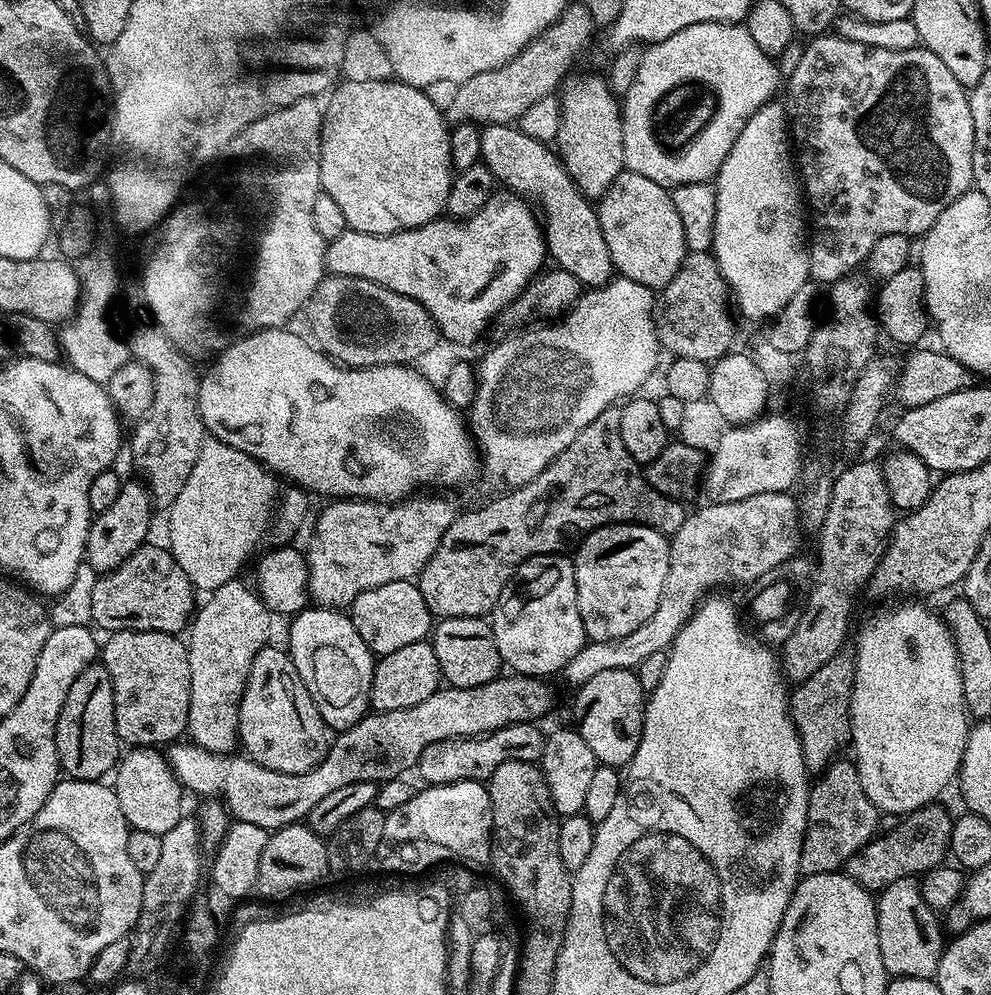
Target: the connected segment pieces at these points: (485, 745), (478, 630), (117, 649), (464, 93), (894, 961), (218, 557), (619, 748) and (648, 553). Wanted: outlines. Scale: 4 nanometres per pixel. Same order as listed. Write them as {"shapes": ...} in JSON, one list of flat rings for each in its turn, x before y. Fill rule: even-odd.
{"shapes":[[[535,723,511,724,502,730,488,732,484,736,462,736,442,742,434,742,434,746,426,746,420,755,418,773,425,785,453,784,467,780,487,782,502,766,502,762,530,762,536,764,544,755,545,733,539,732]],[[478,616,443,618,430,636,434,654,438,654,440,675,451,687,473,688,496,679,502,672,498,642,494,642,491,623]],[[142,630,114,632,107,639,102,644,102,663,112,683,114,726,121,745,151,748,179,741,187,733,190,714,187,643,171,632]],[[582,2,569,3,568,8,558,17,553,24,536,39,530,41,525,48,519,49,516,57,494,70,486,70,482,74,474,74,474,78,466,78,461,84,455,85,452,101,448,108,443,109,444,118,450,126,475,122,481,125,490,124,509,124,519,121,528,107,533,102,539,102,540,99,553,95,563,85,566,77,573,71,576,59,580,56,580,51,588,44,588,39,592,36,594,21,590,10]],[[907,876,898,882,890,882,890,886,878,893,875,901,878,950,882,954,882,966,889,977,933,979,946,947,946,932,941,921,940,924,936,921,939,920,937,913,932,911,920,892,920,880]],[[205,438,198,450,198,462,186,478,186,486,174,498,172,507,167,509,168,541,172,557,186,570,193,589,211,594,215,588,241,575,240,567,252,556,252,551,260,544,260,539,268,532,268,523,272,520,272,507,276,504,276,484,278,480,260,461,226,446,226,442]],[[631,668,602,670,602,674,594,674,594,678,590,678,590,682,579,685,577,692,580,693,576,696,576,705,572,708,572,716,576,719,574,727,580,733,582,742,586,742,586,746,590,746,590,750,594,752,594,758,601,765,617,770,623,769,634,758,644,729,646,693,642,690,642,686,638,686,635,671]],[[609,524,579,541,574,552,578,614,589,641,626,638,654,614,670,566,669,543,663,532,644,524]]]}

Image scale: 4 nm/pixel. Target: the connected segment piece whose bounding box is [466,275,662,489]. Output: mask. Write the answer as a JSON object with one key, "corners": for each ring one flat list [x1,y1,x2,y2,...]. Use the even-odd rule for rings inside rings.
{"corners":[[617,275,607,284,589,287,577,300,575,306,568,309,555,322,548,322,543,326,529,326,523,332,507,336,505,340,493,343,491,346,493,348,481,358,476,368,476,393,466,409,466,427,478,449,483,471,485,473,488,471,496,480,505,480,509,489,521,488,523,484,538,478,538,474,542,474,542,470,546,470,546,466,550,466,552,460,558,458,558,454,562,454,562,450,566,450,566,446,570,446,570,442,574,442,574,438,578,438,578,434,582,434,582,430,586,430,586,426,590,426,590,422,594,422,598,414,602,414,602,410,611,408,617,402,639,393,643,389,640,387,651,378,656,363,659,362,660,356,662,357,660,339,656,337,653,289,642,286,625,276]]}

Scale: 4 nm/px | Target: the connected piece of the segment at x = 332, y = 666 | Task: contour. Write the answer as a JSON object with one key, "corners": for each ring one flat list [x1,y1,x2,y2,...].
{"corners":[[309,606,291,617,289,624,292,625,288,628,287,654,294,662,294,666,302,678,306,690,312,696,314,706,321,718,324,719,325,725,329,729,336,728,335,730,354,726,369,711,368,695,376,665,373,652,368,649,366,642,362,642,358,630,354,630,351,615,335,608]]}

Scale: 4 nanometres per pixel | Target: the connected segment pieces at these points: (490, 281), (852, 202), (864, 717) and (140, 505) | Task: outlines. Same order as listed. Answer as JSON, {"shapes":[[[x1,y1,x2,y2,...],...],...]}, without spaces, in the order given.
{"shapes":[[[494,194,486,202,486,206,482,206,482,210,478,210,467,218,437,218,428,224,423,224,417,228,410,230,402,230,394,234,386,234,379,236,378,234,366,234,365,232,347,231,338,238,327,241,326,251,324,254,324,262,327,271,334,276,353,276,354,278,366,278,370,282,378,282,382,286,386,286,390,290,394,290,398,294,402,294,406,298,416,300,425,310,434,318,436,327,440,330,443,339,449,340,461,346,472,344,480,335,485,335,486,329,495,320,496,315,503,310,510,302,514,302,514,298,518,298,518,294,522,294,522,290,530,283,535,276,539,276,546,262,546,249,544,239,544,229,541,221,538,219,537,213,534,211,533,205,527,199,521,198,515,194]],[[825,34,807,41,808,44,804,48,804,53,800,56,800,61,792,68,792,77,788,80,788,97,782,100,786,109,786,119,790,125,790,140,794,145,794,163,798,169,798,179,802,185,802,195,806,201,807,207,812,208,816,213,810,216,810,243,808,245,808,275,817,285,831,286,834,282,838,282,843,276,851,276,857,271,856,268,865,263,870,254,870,250,874,250,874,242,878,242,878,238,886,238,886,234,902,234,909,238,923,237,925,232,930,230,930,226,934,226,934,222,938,222,938,214,942,214,942,210,946,210,946,206,950,206,950,202,954,202,954,198,958,198,963,192,969,191,973,187,972,182,972,163,974,162,974,118,970,118,970,102,968,101,968,92,963,84,958,82,958,78,954,78,954,74,950,74,950,70,946,70,946,66,942,62,942,58,938,58,938,54,934,54,928,48,917,46,910,50,882,50,874,46,866,46,862,42,850,42,843,40,841,36,835,34]],[[900,604,874,613,865,622,856,640,854,659,856,669,848,714,856,773,874,807,881,813,903,817,933,803,951,780,953,783,966,750,970,715,963,698,955,638,939,611,931,612,924,604]],[[139,479,128,480,118,490,118,499,106,510,95,513,88,525,88,541,84,547,87,567,92,567,96,574,112,572,130,554,134,554,149,539,148,523,152,520,154,505,148,489]]]}

